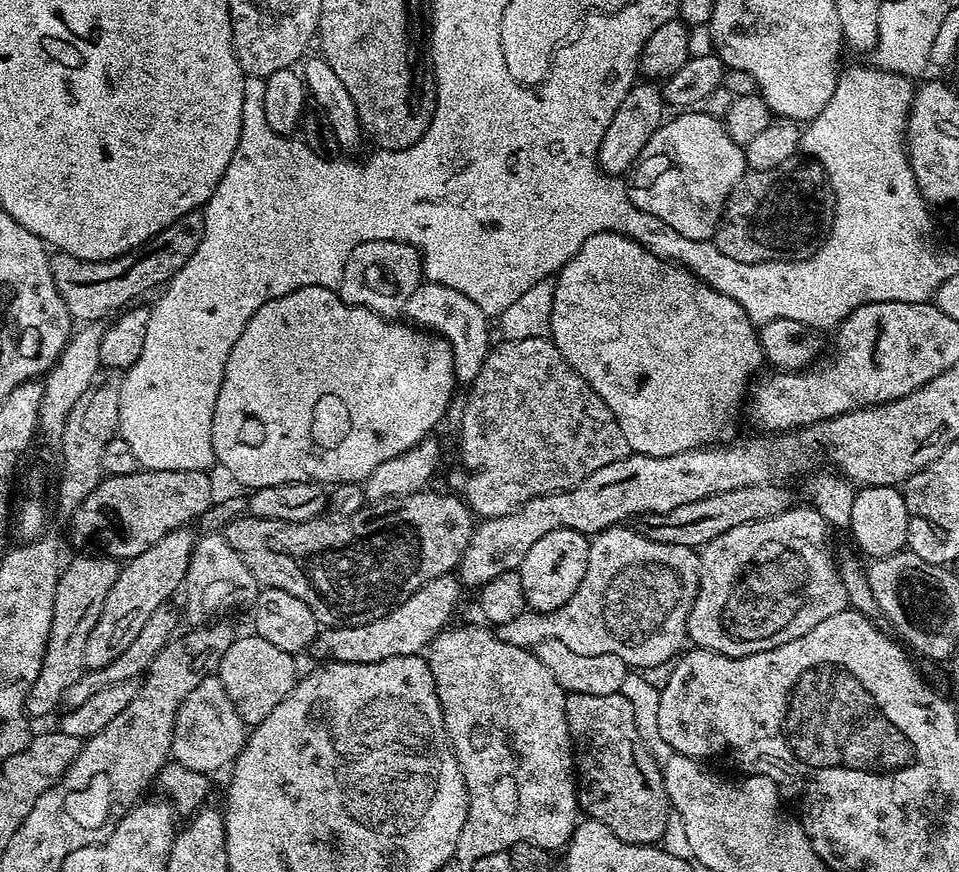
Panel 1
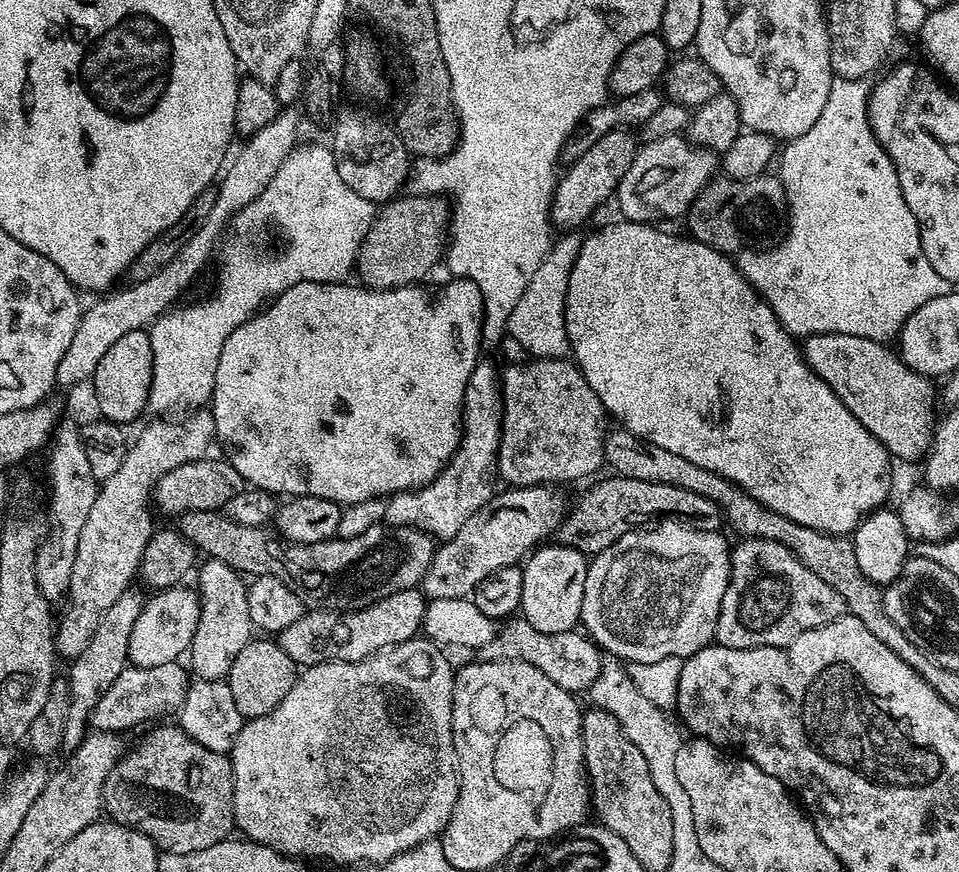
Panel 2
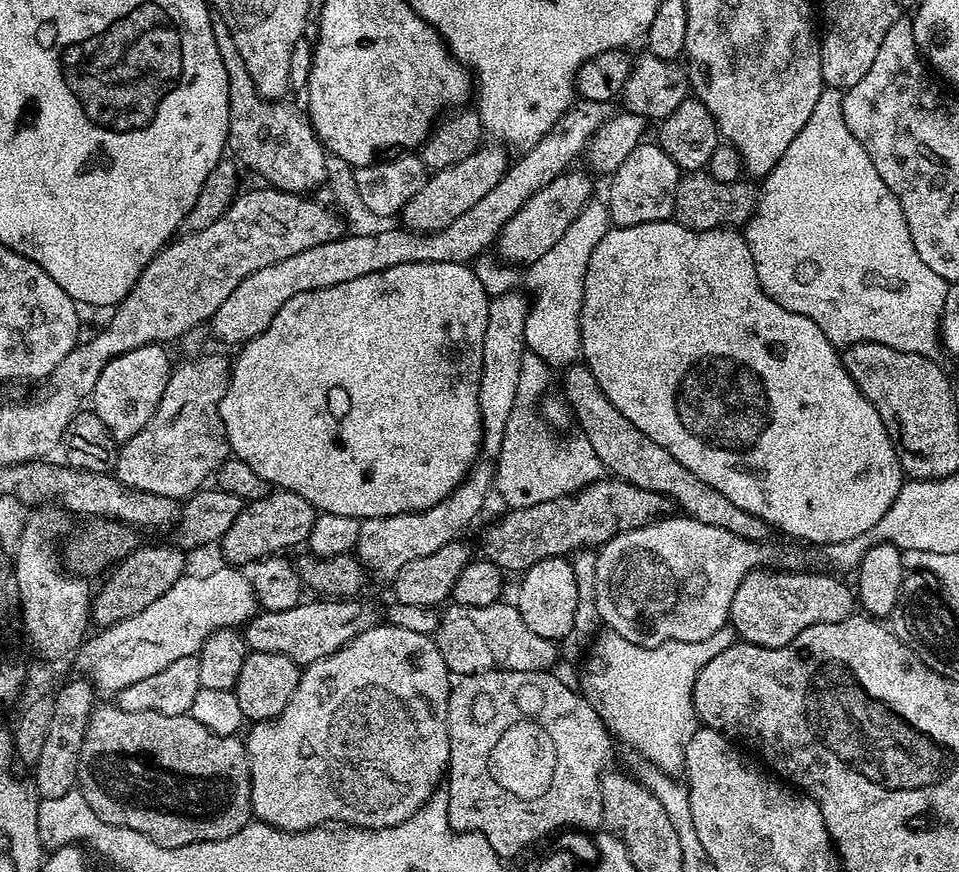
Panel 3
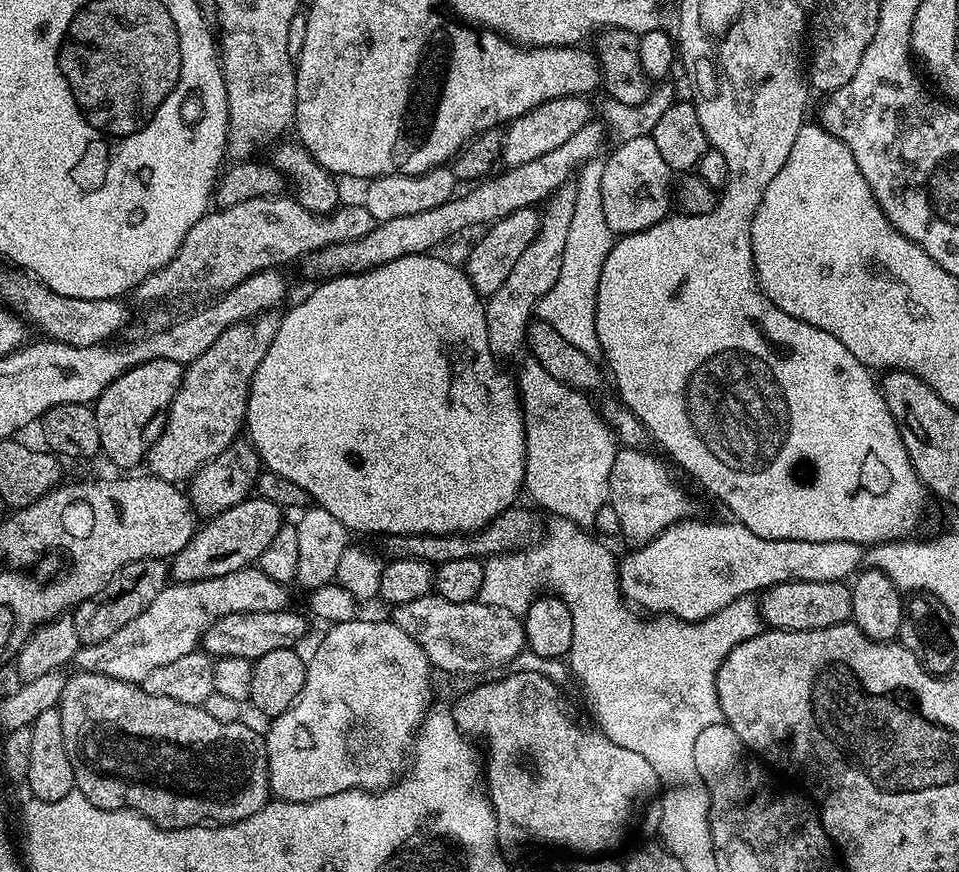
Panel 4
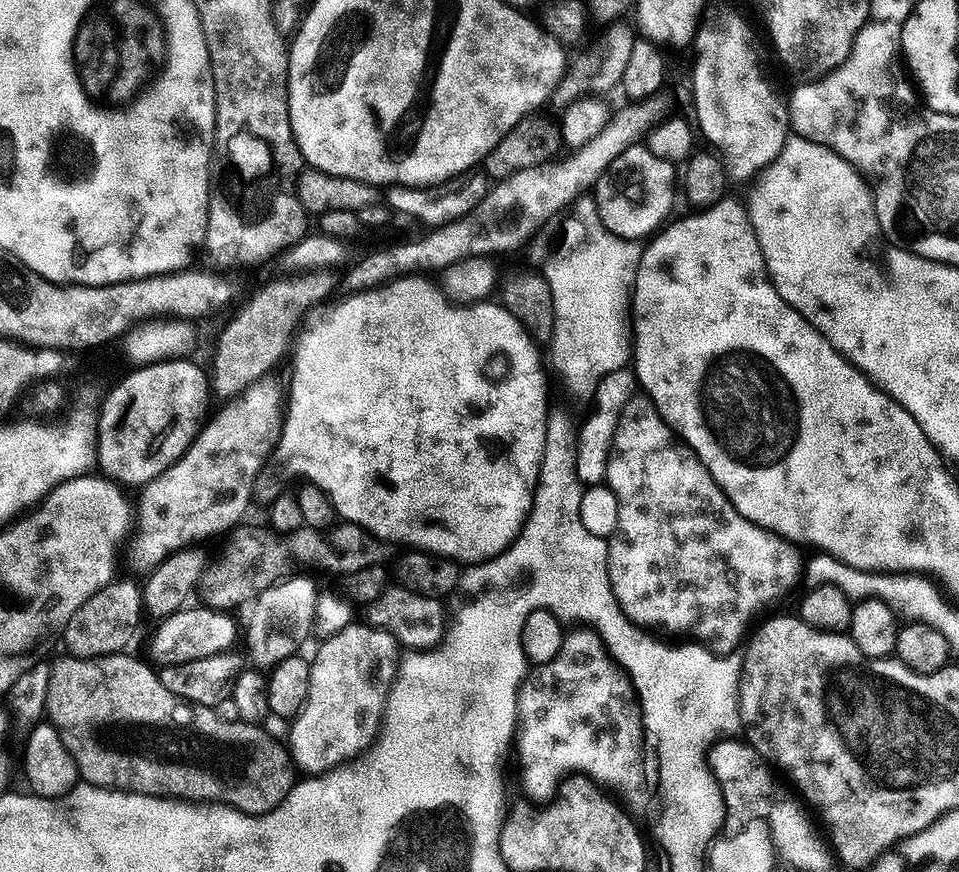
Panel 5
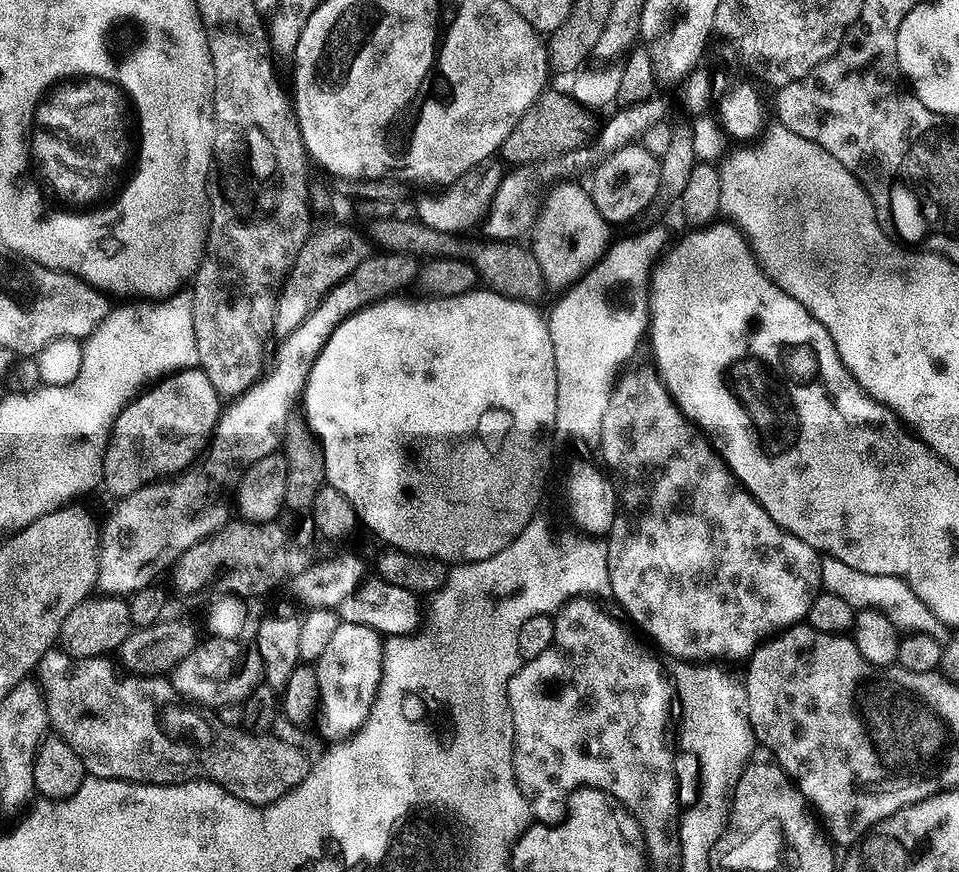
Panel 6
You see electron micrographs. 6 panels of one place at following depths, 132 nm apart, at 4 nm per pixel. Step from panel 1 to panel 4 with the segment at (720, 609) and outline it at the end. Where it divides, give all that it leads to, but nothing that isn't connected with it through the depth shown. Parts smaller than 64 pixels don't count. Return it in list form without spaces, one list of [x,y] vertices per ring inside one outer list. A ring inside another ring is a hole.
[[[792,580],[767,589],[759,597],[760,617],[769,629],[778,630],[822,630],[830,626],[849,623],[852,619],[852,590],[847,583],[806,582]]]

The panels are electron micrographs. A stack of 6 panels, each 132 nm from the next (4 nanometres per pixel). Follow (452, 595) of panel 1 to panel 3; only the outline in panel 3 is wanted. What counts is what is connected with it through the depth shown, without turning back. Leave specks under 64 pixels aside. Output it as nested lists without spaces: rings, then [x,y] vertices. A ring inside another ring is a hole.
[[[312,598],[307,602],[295,604],[290,610],[274,610],[273,612],[257,611],[256,615],[243,625],[244,643],[251,651],[282,654],[295,664],[307,666],[334,654],[343,644],[348,644],[359,632],[373,627],[372,608],[368,604],[359,604],[356,598]]]

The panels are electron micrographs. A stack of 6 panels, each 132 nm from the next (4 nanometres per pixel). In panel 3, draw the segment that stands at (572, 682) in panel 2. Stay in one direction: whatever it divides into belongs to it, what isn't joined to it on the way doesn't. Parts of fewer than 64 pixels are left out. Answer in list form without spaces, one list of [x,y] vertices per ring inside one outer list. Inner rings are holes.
[[[452,602],[443,609],[445,612],[439,613],[434,639],[449,673],[461,677],[495,668],[504,672],[543,672],[553,667],[551,664],[556,660],[557,641],[534,634],[534,630],[522,622],[522,614],[518,614],[515,603],[504,603],[464,608]]]

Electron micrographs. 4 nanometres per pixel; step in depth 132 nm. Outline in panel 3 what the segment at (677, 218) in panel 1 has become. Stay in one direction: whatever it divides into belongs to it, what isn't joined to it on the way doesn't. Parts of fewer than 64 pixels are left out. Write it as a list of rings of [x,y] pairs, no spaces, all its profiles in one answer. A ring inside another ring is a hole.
[[[641,142],[610,176],[612,189],[606,195],[606,203],[611,223],[634,226],[669,219],[676,210],[676,187],[681,175],[682,169],[660,149],[659,143]]]

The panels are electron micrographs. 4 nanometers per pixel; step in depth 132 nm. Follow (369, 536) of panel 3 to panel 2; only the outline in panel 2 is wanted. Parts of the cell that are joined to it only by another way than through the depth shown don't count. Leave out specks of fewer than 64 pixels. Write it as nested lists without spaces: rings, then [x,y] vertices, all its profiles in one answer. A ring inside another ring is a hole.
[[[485,358],[479,359],[463,392],[461,438],[455,453],[428,484],[387,497],[383,523],[397,528],[416,528],[440,542],[454,538],[454,534],[494,495],[492,476],[494,480],[502,408],[498,368]]]

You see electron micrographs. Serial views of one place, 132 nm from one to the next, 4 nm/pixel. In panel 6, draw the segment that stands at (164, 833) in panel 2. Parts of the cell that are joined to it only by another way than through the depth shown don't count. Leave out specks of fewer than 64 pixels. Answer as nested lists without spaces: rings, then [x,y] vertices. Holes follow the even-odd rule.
[[[53,650],[42,654],[40,665],[37,666],[34,673],[40,693],[44,696],[51,731],[60,739],[65,740],[70,746],[70,750],[74,750],[74,754],[78,754],[87,775],[97,776],[99,780],[129,780],[131,784],[181,784],[187,780],[209,780],[225,788],[234,798],[238,798],[247,804],[259,804],[261,806],[273,804],[275,800],[282,798],[290,790],[294,790],[294,786],[298,786],[302,782],[302,778],[306,778],[310,767],[310,756],[307,756],[298,745],[291,744],[288,740],[279,740],[276,734],[249,732],[240,726],[221,724],[219,719],[216,718],[207,720],[200,713],[203,711],[197,710],[191,703],[185,702],[177,694],[171,679],[164,676],[134,676],[128,674],[123,677],[125,680],[119,680],[116,677],[116,672],[118,673],[117,665],[113,661],[112,665],[108,660],[111,659],[104,656],[87,656],[77,660],[75,656],[68,656],[62,650]]]

